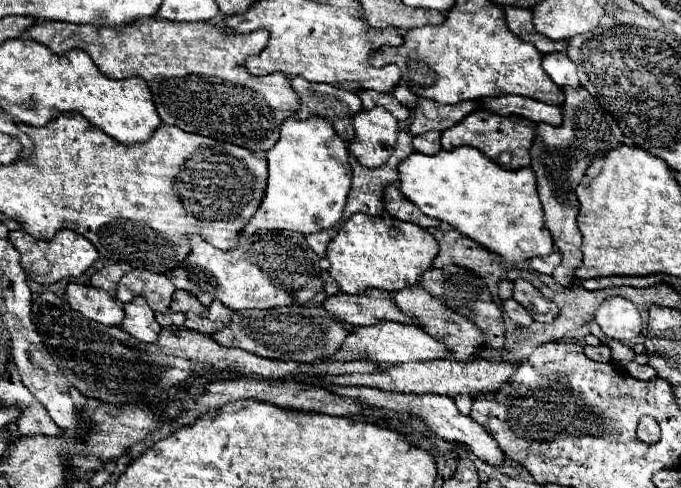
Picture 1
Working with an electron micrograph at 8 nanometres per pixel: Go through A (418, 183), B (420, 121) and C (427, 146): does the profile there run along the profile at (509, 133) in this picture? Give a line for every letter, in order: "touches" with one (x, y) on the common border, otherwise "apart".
A: touches (475, 148)
B: touches (458, 122)
C: touches (440, 141)

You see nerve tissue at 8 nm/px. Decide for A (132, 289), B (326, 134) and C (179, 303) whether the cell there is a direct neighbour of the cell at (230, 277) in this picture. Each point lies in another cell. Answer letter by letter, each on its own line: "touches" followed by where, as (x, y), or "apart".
A: touches (171, 281)
B: touches (273, 230)
C: touches (193, 296)

